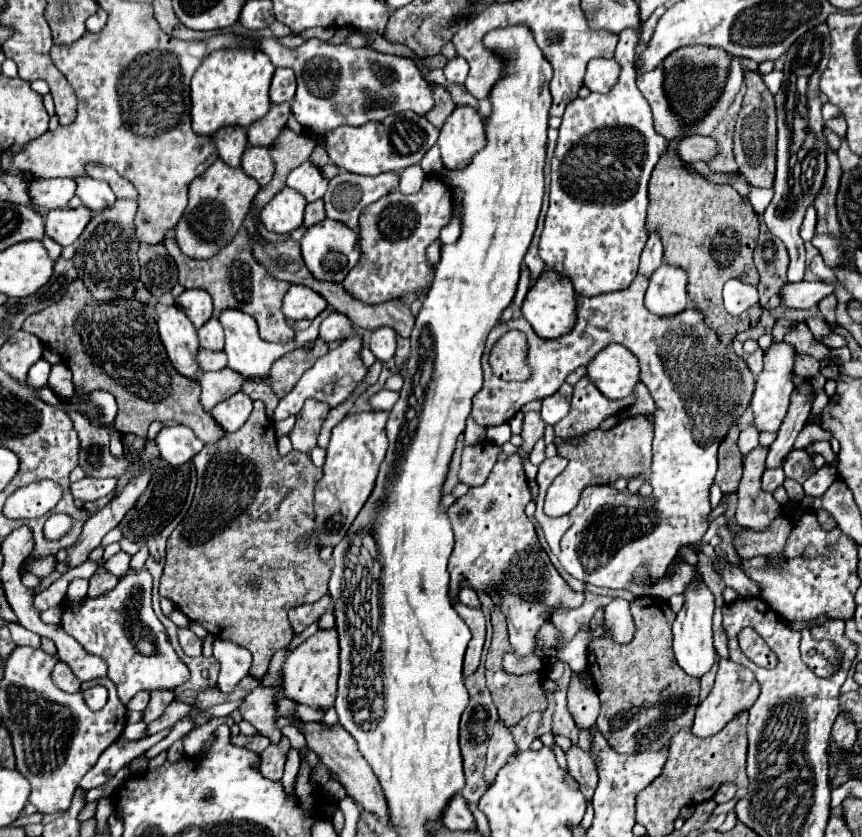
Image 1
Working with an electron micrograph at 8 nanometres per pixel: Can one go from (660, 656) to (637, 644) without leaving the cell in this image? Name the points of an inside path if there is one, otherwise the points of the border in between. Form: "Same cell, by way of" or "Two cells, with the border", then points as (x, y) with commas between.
Same cell, by way of (652, 643)

